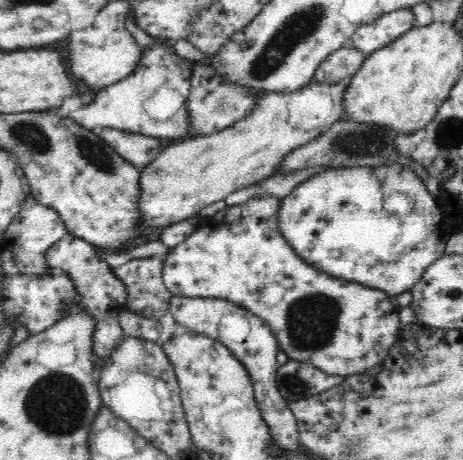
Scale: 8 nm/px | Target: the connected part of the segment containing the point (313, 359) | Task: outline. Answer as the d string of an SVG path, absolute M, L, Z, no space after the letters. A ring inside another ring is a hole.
M261 196L256 200L241 203L240 206L230 208L224 206L224 209L218 211L213 217L200 218L199 229L182 244L171 248L166 260L163 261L163 284L173 296L179 295L180 297L198 298L215 297L216 299L219 297L220 299L231 301L232 303L251 311L254 315L257 315L260 319L264 320L264 323L270 328L270 332L272 332L274 337L276 337L276 340L278 340L278 344L280 345L279 349L286 353L288 359L294 361L309 361L314 367L317 367L320 371L323 371L328 375L341 375L345 378L348 377L348 375L363 374L364 371L368 371L368 369L372 369L372 367L382 364L384 359L387 359L388 353L390 353L390 347L394 346L399 341L401 333L400 318L398 317L399 307L397 303L392 301L389 295L386 295L386 293L379 289L370 289L355 281L346 281L341 277L328 276L328 274L310 268L301 257L296 255L292 246L288 245L284 236L280 234L280 226L278 226L278 213L280 213L280 207L282 207L282 200ZM268 283L279 283L287 289L281 302L272 308L267 308L266 304L260 302L259 298L260 291L262 291Z

